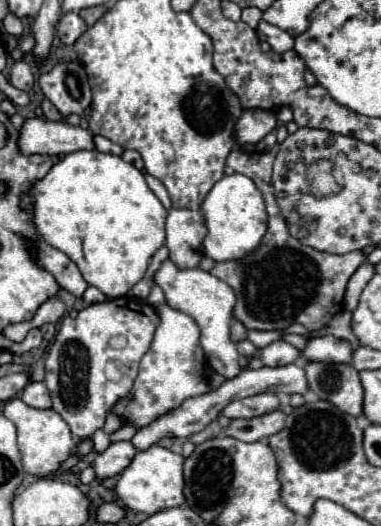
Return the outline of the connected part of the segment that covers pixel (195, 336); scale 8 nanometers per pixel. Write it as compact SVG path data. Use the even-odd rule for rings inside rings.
M167 303L157 307L159 325L155 329L153 345L145 353L139 365L139 375L127 397L119 399L107 415L105 433L115 433L123 425L131 423L135 427L145 427L155 419L175 411L189 397L197 397L209 391L207 369L203 363L203 349L199 343L199 327L187 313L169 307Z

